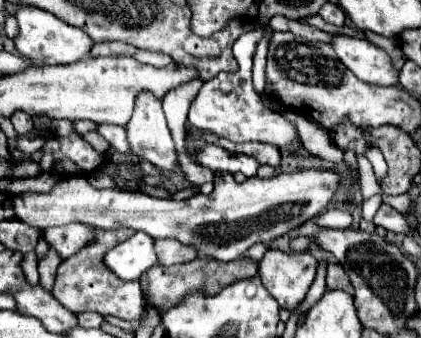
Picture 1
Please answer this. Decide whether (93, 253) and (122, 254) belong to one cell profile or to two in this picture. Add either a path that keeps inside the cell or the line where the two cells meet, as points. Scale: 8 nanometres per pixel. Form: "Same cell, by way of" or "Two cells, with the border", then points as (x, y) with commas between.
Two cells, with the border (132, 237), (116, 244), (116, 247), (113, 247), (104, 254), (104, 266), (107, 266), (108, 270), (115, 274)

